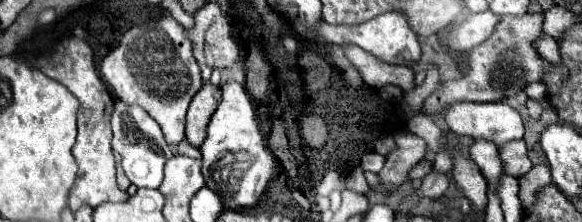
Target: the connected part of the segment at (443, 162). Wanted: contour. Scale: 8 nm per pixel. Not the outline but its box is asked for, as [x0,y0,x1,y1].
[436,149,454,171]

